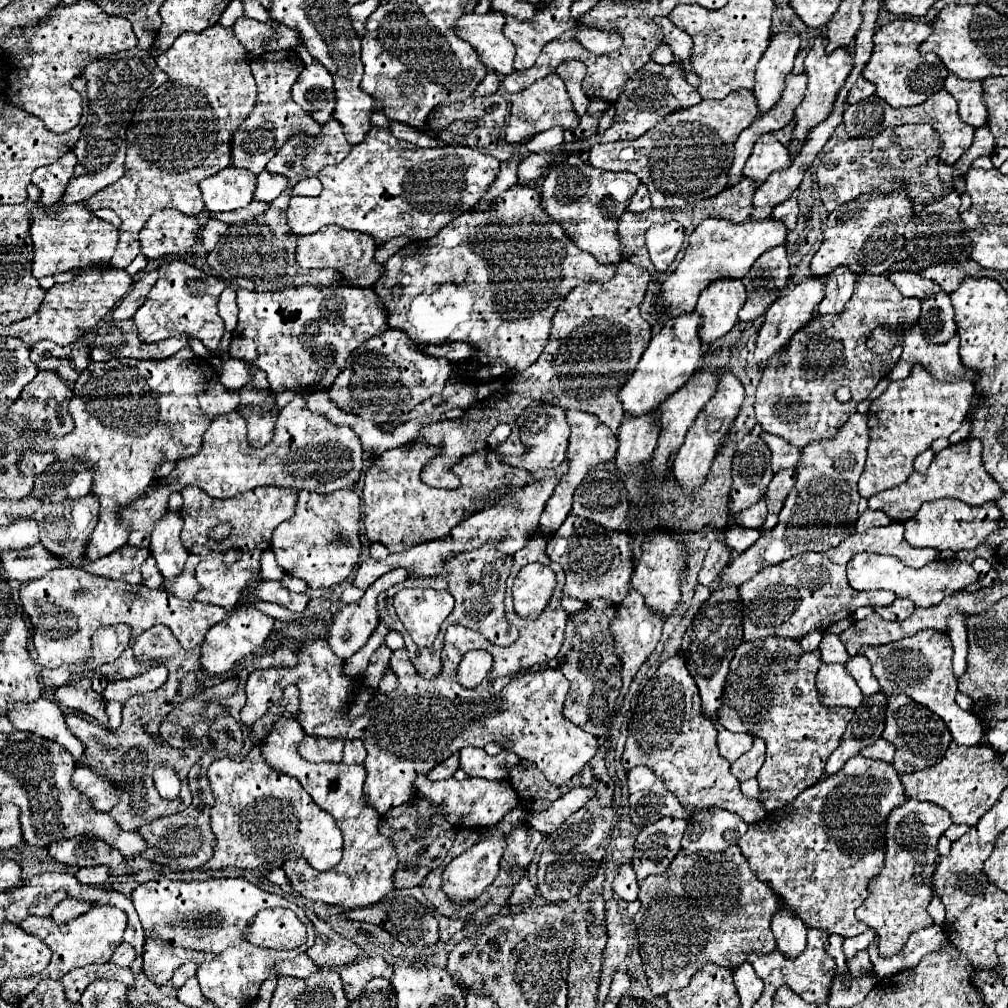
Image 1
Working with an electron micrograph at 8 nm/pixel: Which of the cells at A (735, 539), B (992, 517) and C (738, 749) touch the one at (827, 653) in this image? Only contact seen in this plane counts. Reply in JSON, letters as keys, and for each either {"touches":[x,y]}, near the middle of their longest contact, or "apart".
{"A":"apart","B":"apart","C":"apart"}

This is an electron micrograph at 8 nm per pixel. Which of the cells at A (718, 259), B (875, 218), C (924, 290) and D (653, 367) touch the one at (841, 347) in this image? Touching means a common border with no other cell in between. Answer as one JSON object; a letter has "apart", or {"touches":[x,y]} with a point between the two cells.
{"A":"apart","B":{"touches":[871,274]},"C":{"touches":[899,291]},"D":"apart"}

